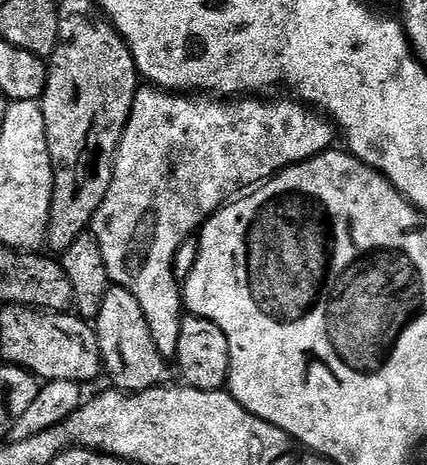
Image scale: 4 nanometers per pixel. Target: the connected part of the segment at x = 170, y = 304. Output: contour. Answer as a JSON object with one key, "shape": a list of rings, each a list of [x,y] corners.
{"shape":[[[144,86],[139,89],[136,93],[136,97],[134,98],[134,102],[132,103],[132,109],[130,110],[130,118],[128,119],[127,126],[124,127],[124,133],[122,134],[122,138],[120,139],[120,148],[116,151],[116,162],[112,165],[112,181],[110,182],[110,186],[106,190],[106,196],[102,198],[102,202],[98,206],[98,210],[94,214],[94,218],[92,219],[90,225],[90,231],[94,239],[98,242],[98,246],[102,250],[102,262],[106,262],[106,270],[108,271],[109,281],[117,288],[125,288],[126,290],[130,290],[130,294],[134,294],[134,298],[138,298],[138,306],[142,306],[142,314],[146,314],[146,326],[150,326],[150,334],[154,338],[154,346],[158,349],[159,352],[165,358],[175,357],[176,351],[178,350],[178,334],[180,333],[180,323],[184,320],[186,312],[184,306],[184,297],[182,295],[181,285],[176,281],[175,278],[172,277],[172,263],[174,262],[174,254],[178,250],[178,246],[182,246],[182,242],[186,237],[193,235],[203,225],[204,221],[208,219],[212,213],[218,211],[220,207],[229,199],[228,191],[231,190],[232,187],[235,186],[236,183],[239,182],[244,190],[251,190],[261,184],[266,180],[272,179],[273,176],[276,175],[277,172],[291,166],[294,164],[300,164],[303,160],[310,160],[313,156],[319,156],[322,148],[319,143],[315,144],[314,141],[311,140],[312,131],[316,128],[316,120],[312,116],[308,116],[309,109],[305,107],[303,103],[300,102],[291,102],[292,104],[240,104],[244,102],[233,102],[231,99],[224,98],[209,98],[204,94],[177,94],[174,92],[167,91],[163,88],[158,88],[155,86]]]}

